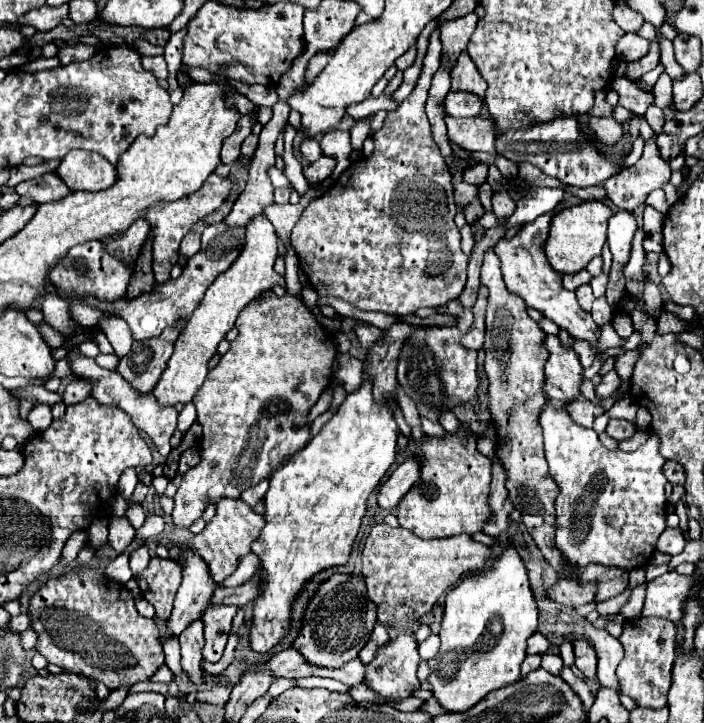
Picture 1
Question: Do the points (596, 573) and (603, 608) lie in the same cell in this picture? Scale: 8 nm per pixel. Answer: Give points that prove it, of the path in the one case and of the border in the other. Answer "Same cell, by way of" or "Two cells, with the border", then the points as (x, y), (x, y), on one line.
Two cells, with the border (597, 603), (616, 597), (618, 596), (618, 594), (621, 594), (622, 592), (624, 592), (624, 590), (627, 589)

